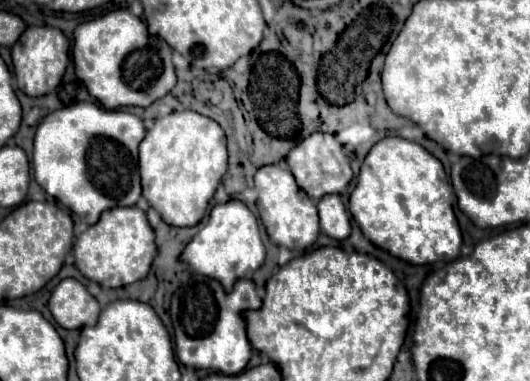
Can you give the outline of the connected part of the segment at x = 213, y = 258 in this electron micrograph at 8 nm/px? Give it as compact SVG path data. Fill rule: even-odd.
M240 200L214 206L208 224L192 238L182 254L182 260L194 266L196 272L220 280L226 290L230 290L238 278L250 278L252 272L262 266L264 258L266 252L260 240L258 220Z

